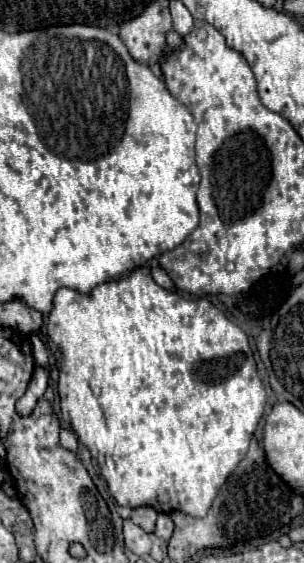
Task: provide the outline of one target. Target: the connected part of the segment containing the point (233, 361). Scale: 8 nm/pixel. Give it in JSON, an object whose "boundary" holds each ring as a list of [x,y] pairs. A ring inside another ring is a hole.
{"boundary":[[[138,267],[122,279],[108,281],[108,283],[94,287],[90,295],[82,295],[72,289],[60,289],[54,297],[54,309],[48,315],[48,335],[62,351],[62,369],[60,369],[60,385],[58,385],[62,419],[72,427],[78,439],[96,457],[100,471],[104,479],[108,481],[112,497],[120,505],[128,505],[128,507],[148,505],[160,513],[182,511],[192,517],[204,517],[220,485],[236,469],[236,463],[244,459],[250,439],[258,427],[258,421],[266,405],[266,391],[258,377],[258,369],[256,369],[246,333],[240,327],[236,327],[208,299],[184,299],[177,292],[166,291],[164,287],[156,285],[148,267]]]}

